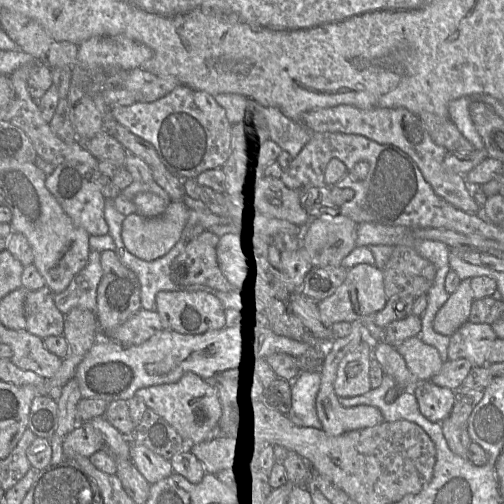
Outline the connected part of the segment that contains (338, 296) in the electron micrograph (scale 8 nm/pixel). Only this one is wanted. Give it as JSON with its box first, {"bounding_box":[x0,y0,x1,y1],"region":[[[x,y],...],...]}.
{"bounding_box":[317,263,386,327],"region":[[[359,263],[348,269],[343,283],[336,289],[334,294],[319,301],[317,307],[323,324],[331,327],[336,322],[352,323],[357,319],[373,316],[385,307],[386,302],[382,269],[375,264]]]}

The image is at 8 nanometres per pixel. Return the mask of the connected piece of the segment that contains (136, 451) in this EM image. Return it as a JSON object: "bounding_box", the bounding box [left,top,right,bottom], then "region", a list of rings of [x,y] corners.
{"bounding_box":[130,441,174,484],"region":[[[132,441],[130,445],[130,460],[150,484],[174,473],[169,460]]]}

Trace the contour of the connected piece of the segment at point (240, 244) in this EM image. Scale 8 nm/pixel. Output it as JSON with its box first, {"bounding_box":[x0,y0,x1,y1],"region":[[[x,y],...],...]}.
{"bounding_box":[216,234,257,288],"region":[[[236,234],[219,238],[216,255],[222,273],[234,288],[243,286],[257,271],[254,253]]]}

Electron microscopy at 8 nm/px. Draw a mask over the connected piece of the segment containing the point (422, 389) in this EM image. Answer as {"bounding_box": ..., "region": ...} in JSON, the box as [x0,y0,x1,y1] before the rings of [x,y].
{"bounding_box":[412,380,456,422],"region":[[[430,380],[416,382],[412,389],[420,412],[431,422],[448,418],[456,400],[456,391],[441,387]]]}

